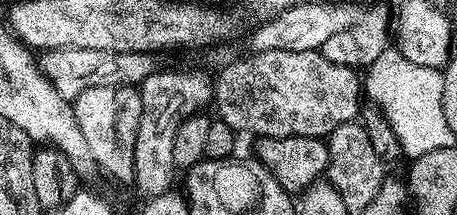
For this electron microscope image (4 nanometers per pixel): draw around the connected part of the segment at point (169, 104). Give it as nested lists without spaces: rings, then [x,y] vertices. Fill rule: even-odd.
[[[152,71],[143,80],[139,89],[139,98],[143,106],[133,147],[133,188],[143,196],[143,199],[156,197],[172,188],[171,180],[177,176],[173,163],[173,135],[187,117],[198,122],[212,112],[212,88],[212,78],[199,71],[189,73]]]

